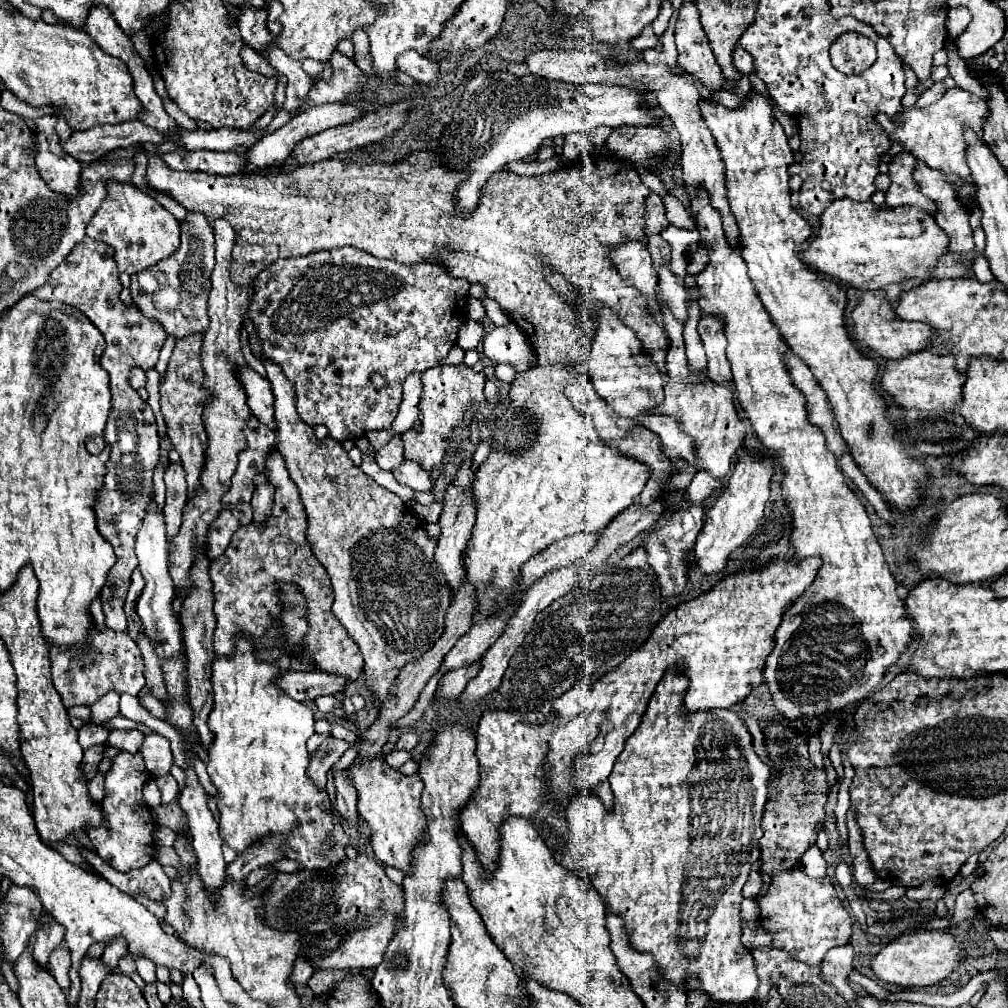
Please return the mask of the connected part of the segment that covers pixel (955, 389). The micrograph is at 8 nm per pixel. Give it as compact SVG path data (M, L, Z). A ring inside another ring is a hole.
M919 351L903 359L887 361L881 387L905 409L933 411L933 409L955 409L961 401L961 387L965 383L965 373L955 369L953 355L937 355L933 351Z

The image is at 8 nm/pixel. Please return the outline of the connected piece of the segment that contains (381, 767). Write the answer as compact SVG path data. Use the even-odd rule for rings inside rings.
M377 757L365 765L351 765L349 777L357 789L359 803L357 811L361 819L365 819L371 825L371 847L375 853L375 859L381 861L387 867L395 867L403 873L409 871L409 865L413 861L413 849L421 843L425 837L425 815L421 811L421 777L413 775L401 775L399 771L393 771L391 767L385 767L383 757Z

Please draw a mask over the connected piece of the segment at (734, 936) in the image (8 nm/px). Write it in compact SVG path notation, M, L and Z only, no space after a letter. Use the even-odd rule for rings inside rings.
M667 669L663 679L659 681L655 693L651 695L647 709L641 717L641 723L637 727L637 731L625 741L625 749L621 751L621 755L615 761L613 773L609 775L609 783L615 795L615 803L613 809L607 811L605 805L601 803L601 799L581 787L577 791L577 795L573 795L573 799L567 805L567 823L569 823L569 835L565 841L565 851L561 857L561 865L571 869L577 865L583 865L585 871L589 873L589 880L599 895L603 897L605 905L609 905L613 911L617 911L623 921L625 921L625 929L631 937L631 947L635 947L641 953L651 953L655 955L655 961L661 969L663 979L677 983L677 987L681 987L683 991L689 989L689 981L687 977L691 973L695 973L701 981L701 989L717 1003L745 1003L749 999L753 999L757 995L757 975L753 969L753 957L751 951L747 951L741 943L741 915L739 915L739 905L743 901L741 889L749 879L749 871L755 865L755 861L759 859L761 851L759 851L759 839L761 839L761 815L765 809L765 801L767 801L767 781L769 781L769 767L759 759L759 755L753 751L753 741L751 741L751 733L747 731L743 719L733 713L731 709L709 709L709 711L697 711L697 713L687 713L685 711L685 703L683 697L689 689L689 677L685 673L681 673L679 669Z

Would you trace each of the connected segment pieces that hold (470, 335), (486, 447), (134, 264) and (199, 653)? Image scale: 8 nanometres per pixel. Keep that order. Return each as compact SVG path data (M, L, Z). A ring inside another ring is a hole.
M467 319L463 327L459 327L459 335L457 335L457 345L463 349L463 351L469 351L469 349L477 349L479 343L483 339L483 327L479 321L473 321L473 319Z
M489 437L489 439L481 439L481 443L479 443L479 447L477 447L475 455L473 455L473 467L475 467L475 469L487 459L489 451L491 451L491 437Z
M107 179L105 187L107 197L101 201L99 211L89 221L87 235L115 249L115 261L119 271L133 275L137 271L149 269L153 267L153 263L159 263L177 249L179 223L165 207L161 207L153 197L143 193L129 181L121 183L117 179Z
M197 549L195 565L191 569L191 579L195 587L187 595L183 609L181 609L181 625L183 625L183 641L185 641L185 655L187 655L187 697L189 705L193 709L193 725L197 727L201 745L209 749L213 743L213 733L207 727L207 717L213 707L213 687L209 679L209 667L215 659L213 653L213 631L215 631L215 619L213 619L213 593L211 593L211 579L209 579L209 559L207 555Z

